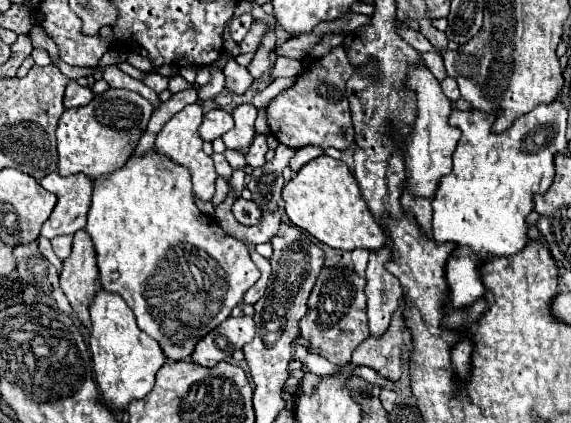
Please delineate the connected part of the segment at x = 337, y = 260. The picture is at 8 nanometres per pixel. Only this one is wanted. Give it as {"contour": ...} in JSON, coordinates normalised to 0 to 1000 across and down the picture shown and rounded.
{"contour":[[[567,584],[567,603],[571,603],[571,626],[564,631],[564,641],[560,641],[560,650],[557,650],[550,678],[546,678],[546,693],[539,702],[539,740],[525,759],[525,792],[543,806],[543,835],[564,839],[585,863],[609,863],[613,844],[616,844],[616,830],[644,797],[641,697],[637,697],[641,660],[623,650],[616,612],[613,612],[613,598]]]}

